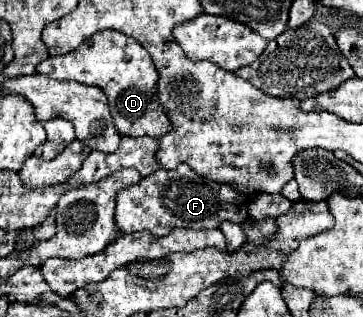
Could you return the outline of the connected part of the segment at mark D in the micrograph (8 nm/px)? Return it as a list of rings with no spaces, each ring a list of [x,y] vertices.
[[[103,30],[95,32],[89,40],[63,56],[51,56],[37,66],[37,72],[47,74],[55,80],[77,80],[87,86],[99,86],[105,90],[113,122],[121,136],[155,136],[161,138],[171,132],[169,116],[165,108],[157,104],[157,76],[155,64],[149,52],[133,38],[117,32]]]

